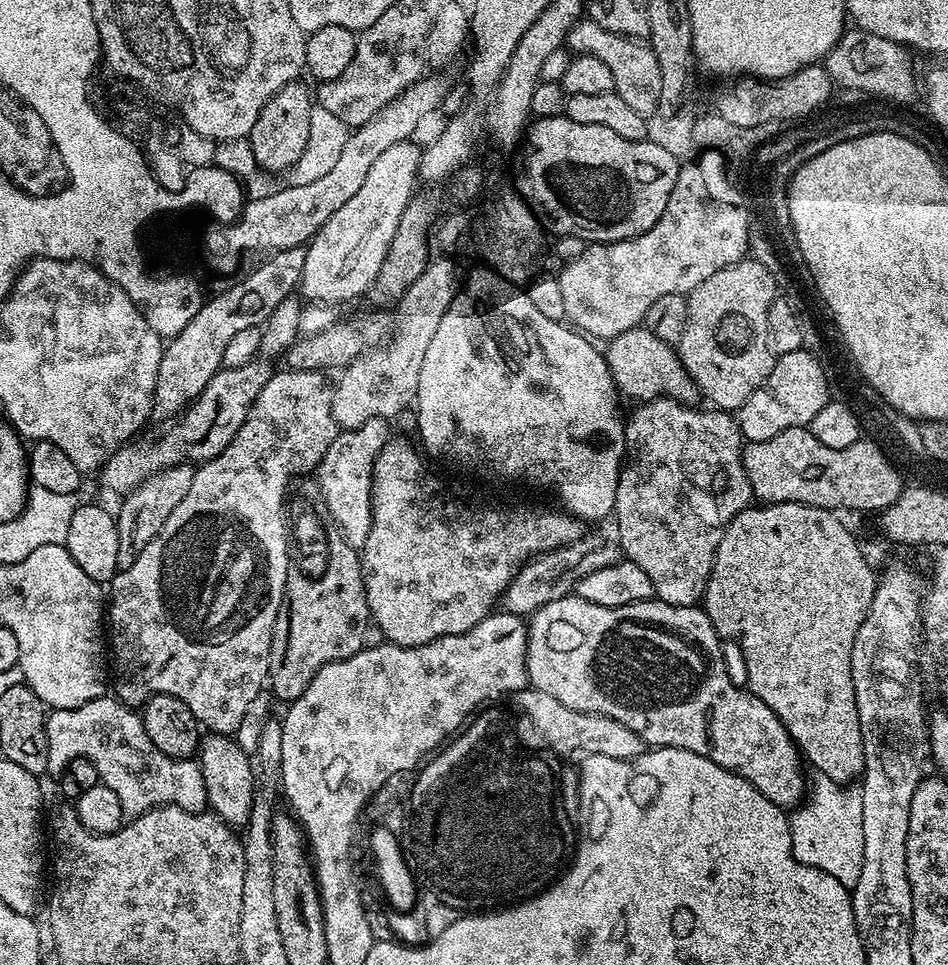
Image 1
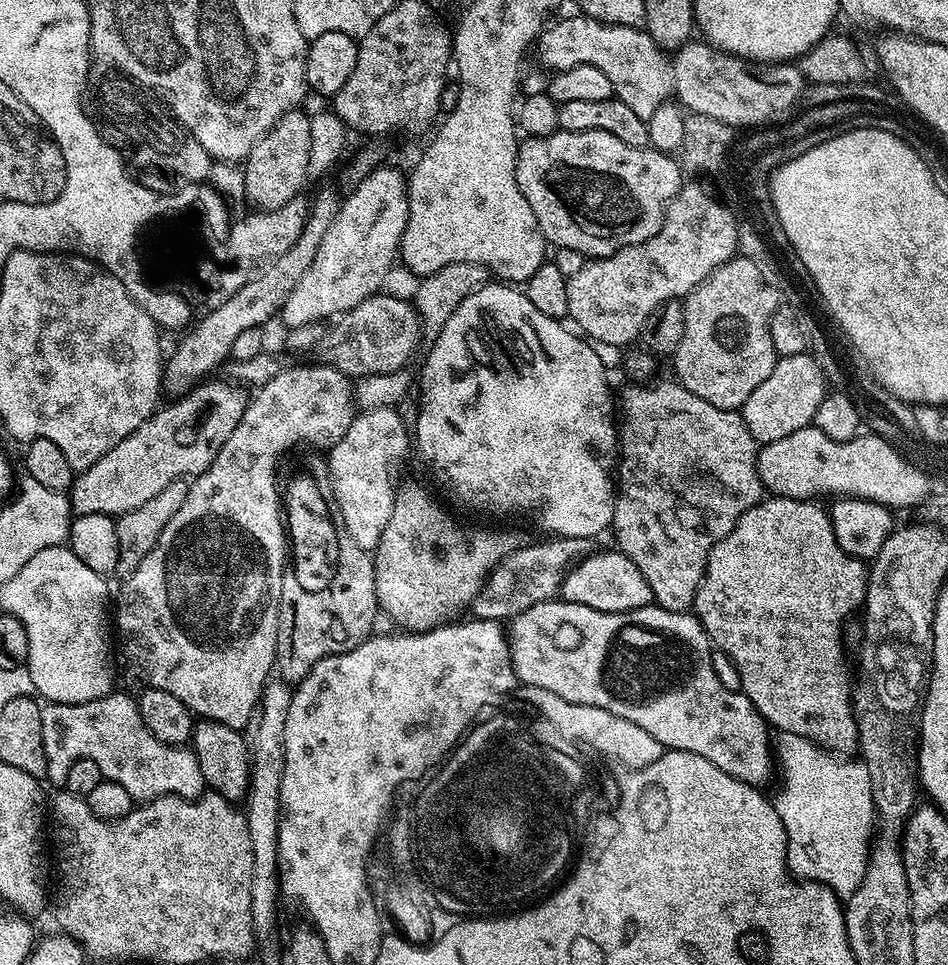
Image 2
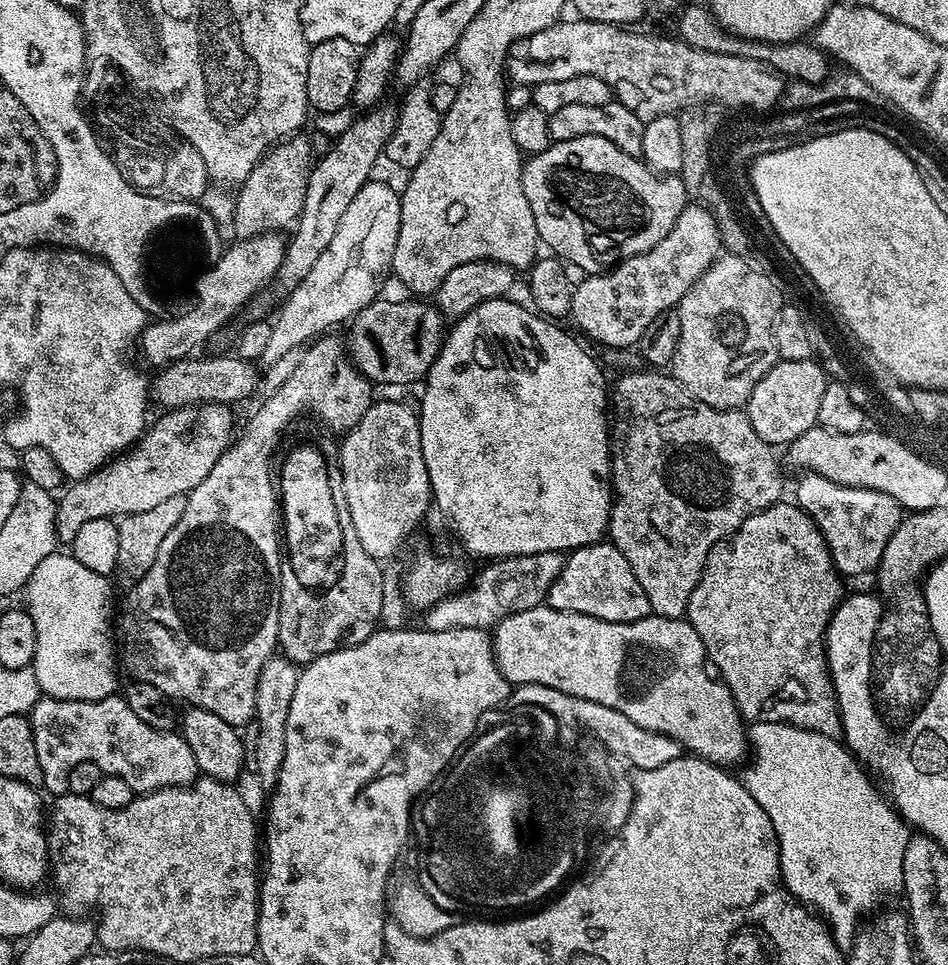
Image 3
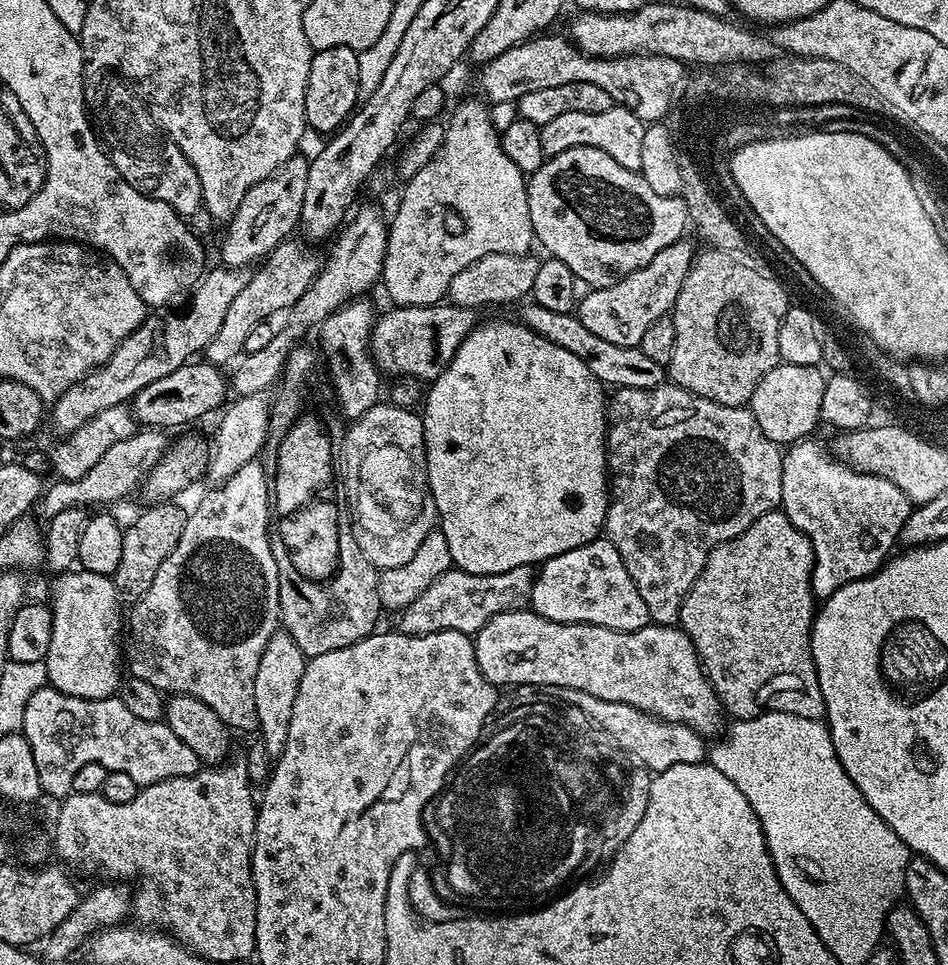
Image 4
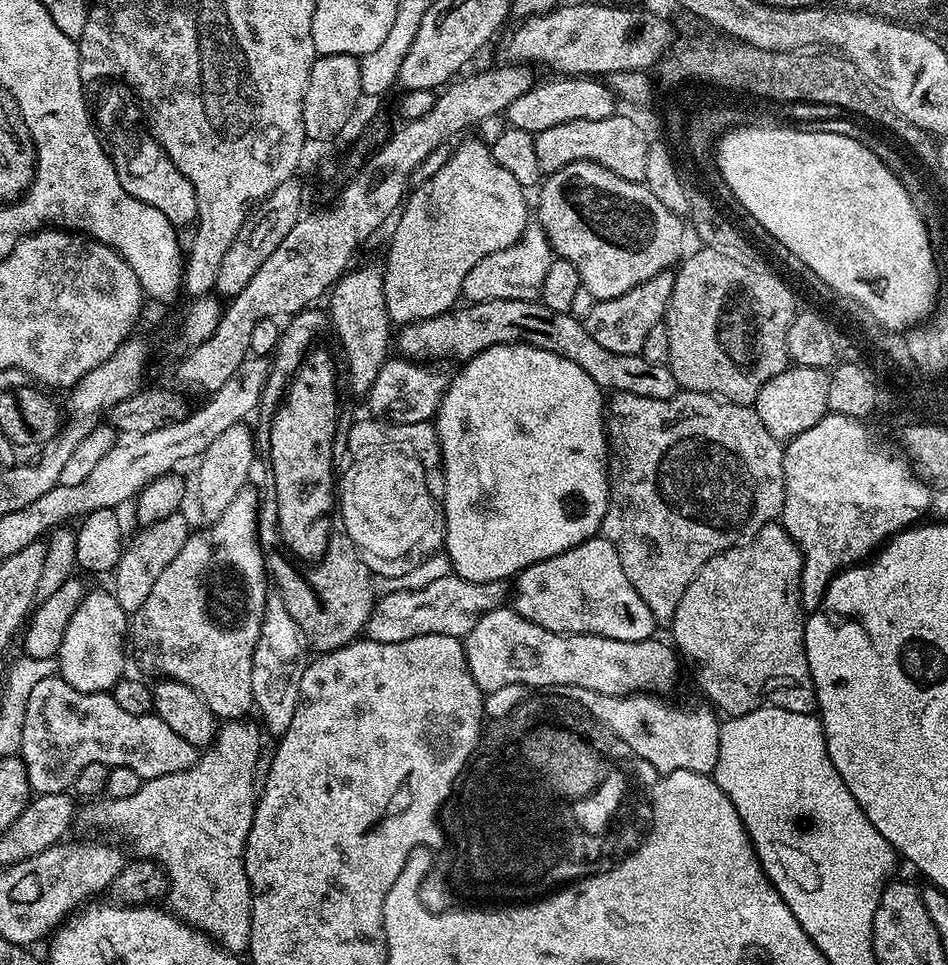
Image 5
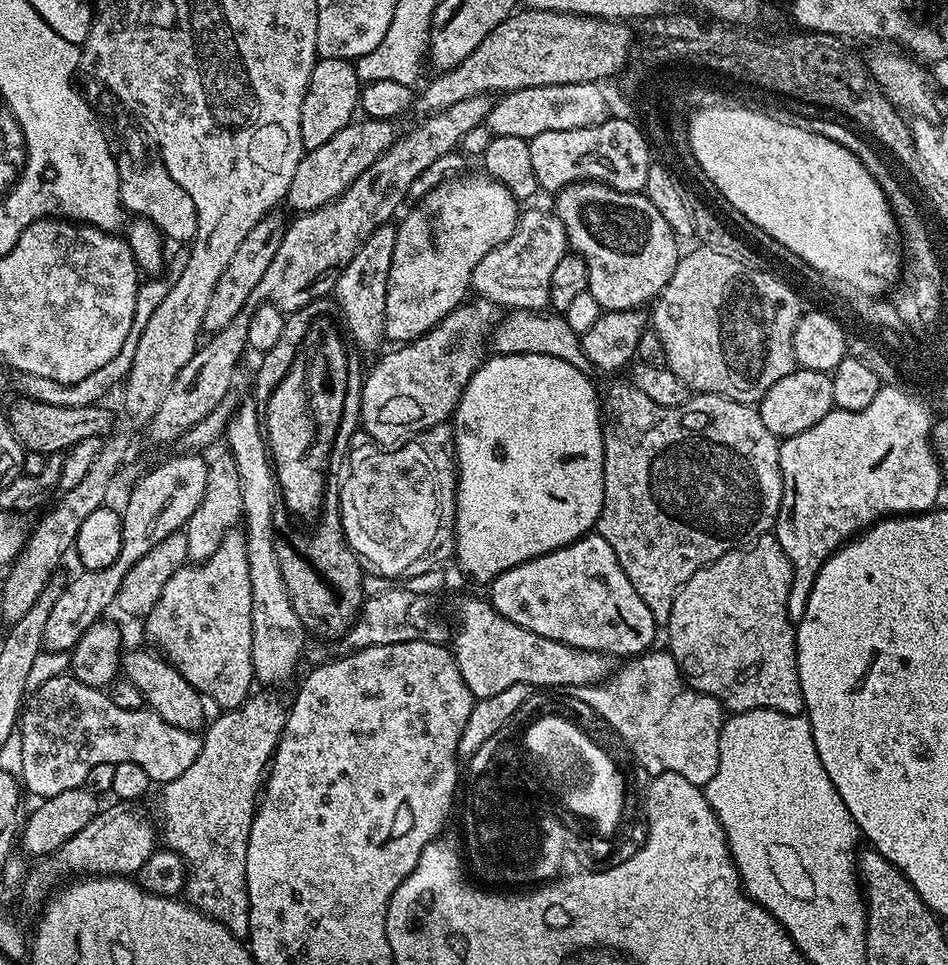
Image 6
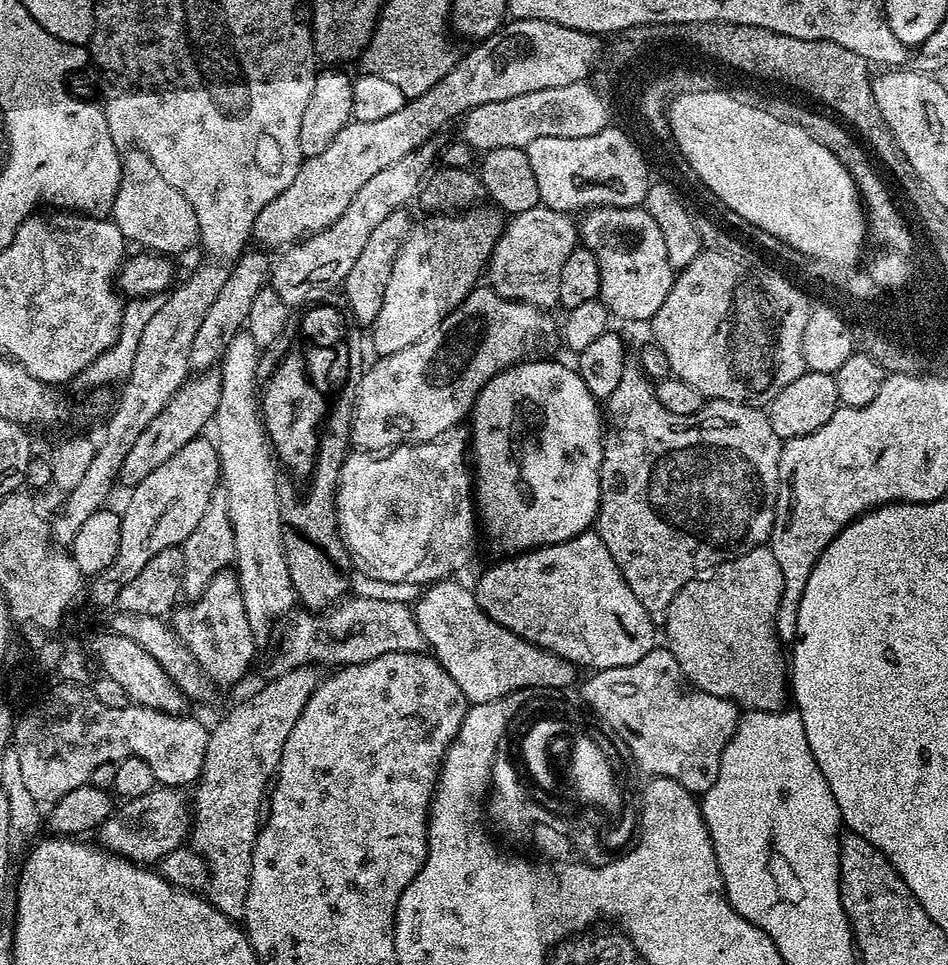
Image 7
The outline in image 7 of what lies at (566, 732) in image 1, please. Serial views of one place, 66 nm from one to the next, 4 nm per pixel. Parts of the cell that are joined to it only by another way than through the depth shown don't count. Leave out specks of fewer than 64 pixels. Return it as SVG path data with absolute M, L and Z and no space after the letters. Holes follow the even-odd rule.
M667 646L651 648L646 658L638 658L638 662L630 666L602 668L593 671L589 676L592 677L584 685L579 685L579 699L612 731L619 734L620 741L628 748L628 756L641 773L652 778L670 778L693 794L706 793L710 786L714 786L714 778L718 778L722 750L726 750L736 729L738 708L733 701L720 700L705 692L690 690L674 654Z

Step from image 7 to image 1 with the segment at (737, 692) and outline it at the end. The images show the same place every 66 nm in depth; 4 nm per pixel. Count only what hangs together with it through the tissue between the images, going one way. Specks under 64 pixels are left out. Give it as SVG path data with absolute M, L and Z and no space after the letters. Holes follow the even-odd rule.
M782 502L781 504L760 504L743 508L734 517L722 534L722 542L718 542L716 557L712 563L712 573L704 591L702 607L710 618L714 630L725 641L733 640L740 647L740 656L744 659L744 672L748 675L746 687L753 692L786 726L790 738L800 749L800 755L816 767L821 776L834 782L848 786L859 781L864 775L864 751L862 750L862 726L858 722L858 706L854 702L854 682L850 666L850 650L854 650L854 634L858 634L858 626L862 626L862 618L866 618L866 610L870 610L870 602L874 598L877 569L872 569L870 561L864 557L858 541L852 537L852 532L839 520L837 513L830 508L819 508L798 502Z

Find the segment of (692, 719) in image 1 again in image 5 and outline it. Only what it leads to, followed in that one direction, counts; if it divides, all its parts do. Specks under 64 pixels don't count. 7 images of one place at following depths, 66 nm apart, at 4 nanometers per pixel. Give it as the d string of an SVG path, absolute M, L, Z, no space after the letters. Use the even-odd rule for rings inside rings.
M501 606L495 608L492 612L486 613L481 620L476 623L474 630L470 630L470 634L463 637L464 653L466 654L466 662L470 674L474 678L474 682L478 682L481 692L487 694L494 690L502 690L502 686L510 686L511 684L523 684L532 690L548 690L551 684L557 684L560 690L569 688L570 686L582 686L582 690L594 690L598 694L606 694L607 696L630 696L633 694L668 694L672 687L676 684L676 675L680 672L681 657L678 655L675 647L671 643L663 644L659 638L643 640L642 642L618 642L614 638L602 638L594 634L578 634L577 636L565 636L562 632L551 632L542 626L538 626L534 622L524 620L511 607Z

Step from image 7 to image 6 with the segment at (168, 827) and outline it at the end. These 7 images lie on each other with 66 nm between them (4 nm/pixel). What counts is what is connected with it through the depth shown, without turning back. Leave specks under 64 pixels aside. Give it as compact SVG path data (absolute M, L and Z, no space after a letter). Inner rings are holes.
M112 802L109 808L101 807L96 816L90 818L90 822L86 822L86 826L82 826L82 830L78 830L78 834L74 834L74 838L70 838L70 842L63 844L51 856L41 859L37 863L40 865L37 868L35 865L29 871L22 887L23 895L28 895L30 903L40 906L45 903L49 893L65 878L83 876L128 878L139 873L141 866L152 857L153 852L157 851L158 832L153 821L151 824L136 808L139 807L128 802Z

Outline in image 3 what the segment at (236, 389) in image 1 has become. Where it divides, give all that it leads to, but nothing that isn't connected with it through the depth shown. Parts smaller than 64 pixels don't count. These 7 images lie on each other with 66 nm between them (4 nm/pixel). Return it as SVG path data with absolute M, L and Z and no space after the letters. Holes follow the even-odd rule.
M212 403L165 411L165 416L145 431L131 451L113 459L99 472L69 483L63 489L64 497L59 497L56 507L57 541L64 546L71 545L79 528L85 522L94 522L94 518L142 514L166 502L166 498L193 492L202 478L214 470L214 462L218 462L220 455L233 443L232 411L227 404Z

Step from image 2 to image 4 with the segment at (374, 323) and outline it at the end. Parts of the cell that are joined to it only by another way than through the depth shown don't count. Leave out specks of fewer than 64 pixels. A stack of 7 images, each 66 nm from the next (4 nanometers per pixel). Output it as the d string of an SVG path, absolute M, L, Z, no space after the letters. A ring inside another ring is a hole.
M451 302L432 304L430 307L391 307L390 311L382 312L377 317L372 327L369 348L376 367L385 375L398 374L400 378L423 382L437 380L454 358L458 346L462 346L462 342L476 327L476 316L477 309L463 308Z

